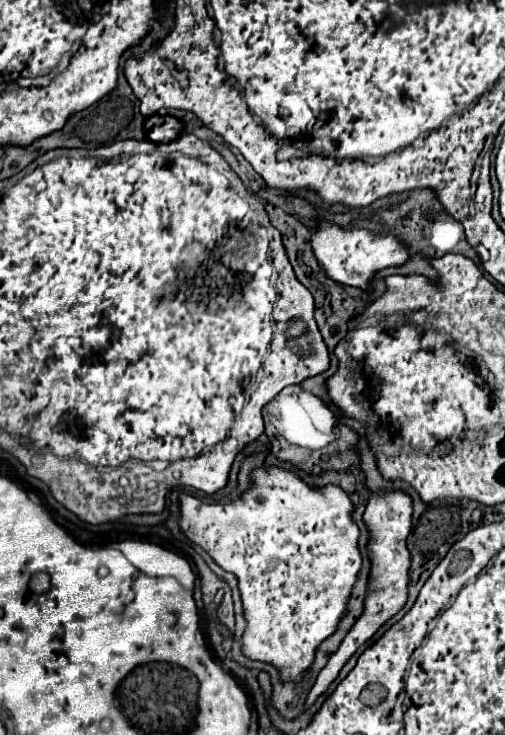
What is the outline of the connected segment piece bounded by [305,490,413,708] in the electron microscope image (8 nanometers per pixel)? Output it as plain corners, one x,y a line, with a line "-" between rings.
381,490
379,494
373,494
367,510
365,510
365,524
371,532
371,542
369,542
369,558
373,562
373,572
371,572
371,588
369,594
365,598
365,612
363,616
355,622
355,626
349,630
349,634
345,636
345,640
341,642
339,650
329,658
327,666
319,672
315,686
311,688
305,706
313,706
315,700
327,692
327,688
331,686
331,682
335,682
335,678
339,676
341,668
347,664
347,660
367,642
375,636
375,632
389,620
393,618
399,610
403,610
405,602
407,602
407,586
409,586
409,564
411,564
411,554
407,550
407,536
411,534
411,516
413,516
413,500
407,492
403,490
393,490
393,492
385,492

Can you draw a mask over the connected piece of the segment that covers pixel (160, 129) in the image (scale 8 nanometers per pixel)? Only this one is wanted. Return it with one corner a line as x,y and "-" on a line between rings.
151,116
145,120
147,138
153,142
171,142
183,132
183,124
173,116

